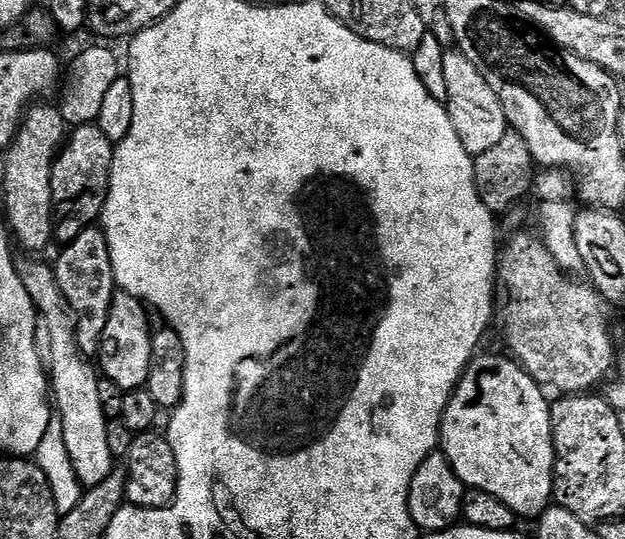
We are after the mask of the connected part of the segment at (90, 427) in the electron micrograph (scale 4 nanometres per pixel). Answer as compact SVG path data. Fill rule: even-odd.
M22 262L17 266L21 280L25 284L25 292L33 300L38 317L47 325L49 338L49 386L57 420L62 425L67 454L71 460L76 476L82 487L90 488L101 484L105 476L116 469L117 460L109 452L109 439L106 438L109 419L101 408L101 392L97 392L100 375L96 367L79 351L75 342L75 328L72 315L67 309L67 302L59 291L55 280L54 269L43 262Z

